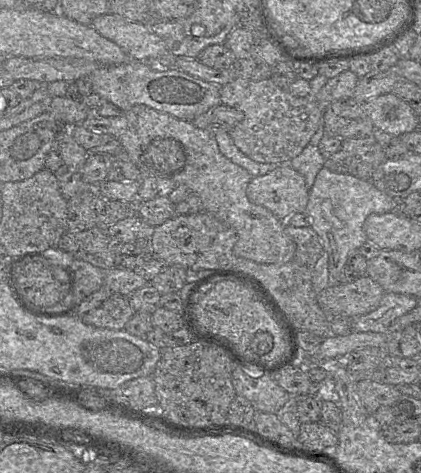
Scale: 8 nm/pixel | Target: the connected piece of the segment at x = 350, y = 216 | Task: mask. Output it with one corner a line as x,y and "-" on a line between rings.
323,166
316,175
309,190
306,212
310,226
319,236
323,250
328,255
330,284
339,281
339,274
347,262
347,257
355,249
366,243
364,222
372,213
386,213
396,210
396,200
378,189
371,180
357,176
333,172

